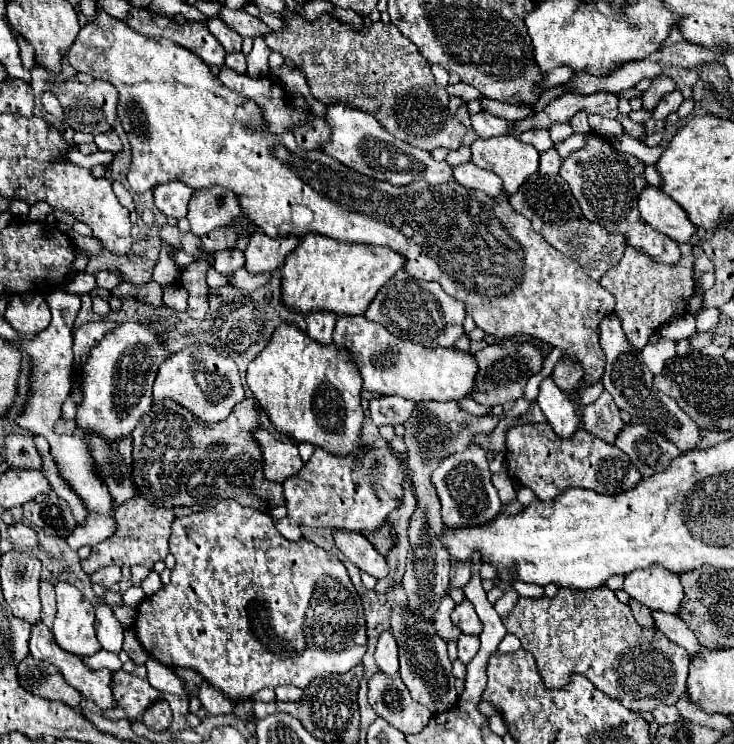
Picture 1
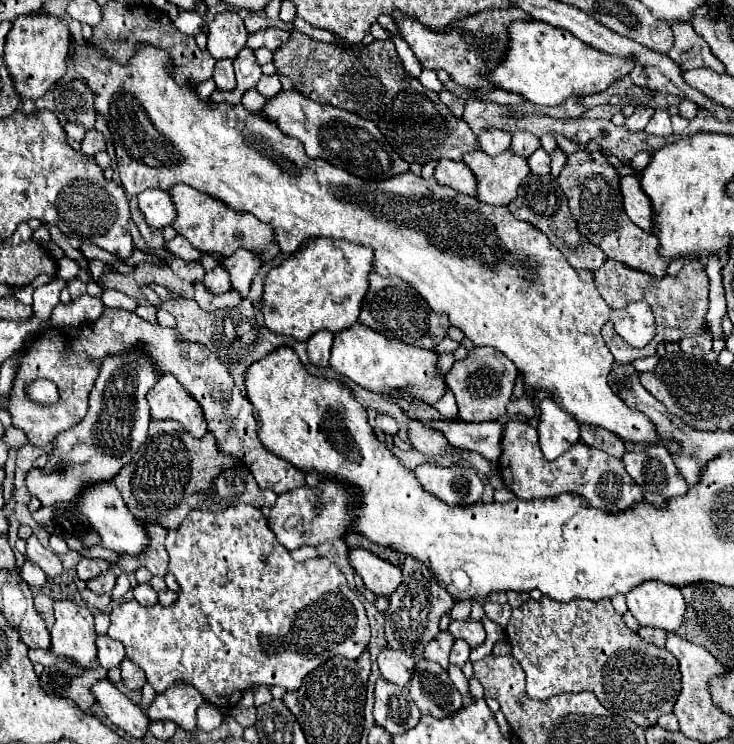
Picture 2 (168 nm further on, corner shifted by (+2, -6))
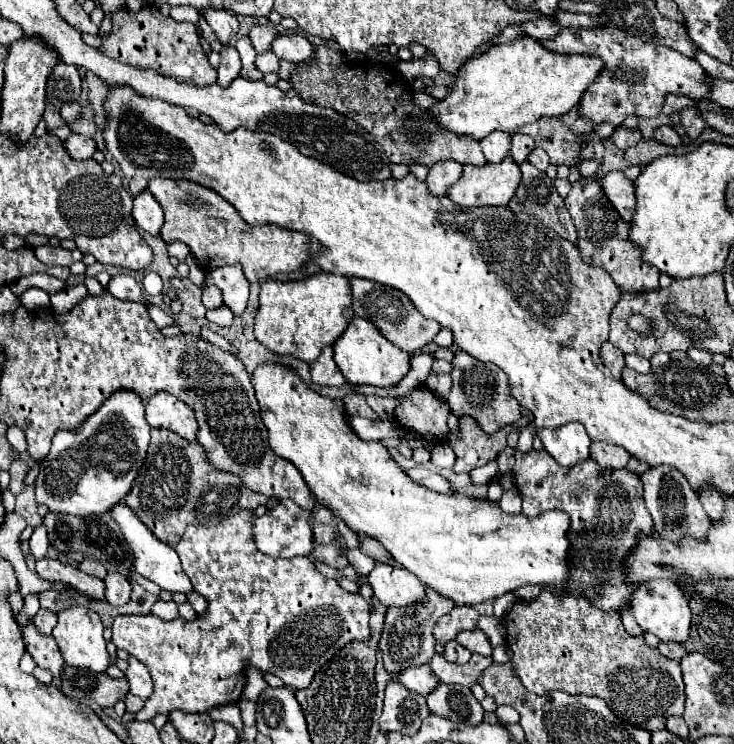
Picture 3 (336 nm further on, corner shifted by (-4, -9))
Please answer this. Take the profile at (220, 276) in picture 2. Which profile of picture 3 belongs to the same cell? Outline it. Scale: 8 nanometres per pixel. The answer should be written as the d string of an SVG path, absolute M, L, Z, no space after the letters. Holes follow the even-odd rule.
M208 283L202 291L202 303L206 309L216 309L222 305L222 295L218 291L218 287L214 287L212 283Z

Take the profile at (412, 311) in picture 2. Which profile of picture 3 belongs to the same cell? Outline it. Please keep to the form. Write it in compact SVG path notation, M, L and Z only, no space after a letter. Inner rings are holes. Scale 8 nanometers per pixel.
M350 279L350 287L352 287L354 315L372 321L390 343L394 343L406 353L422 351L428 343L432 343L434 335L440 331L440 325L436 321L422 317L422 313L414 309L414 305L402 295L402 291L394 287L378 285L376 281L366 281L366 279Z

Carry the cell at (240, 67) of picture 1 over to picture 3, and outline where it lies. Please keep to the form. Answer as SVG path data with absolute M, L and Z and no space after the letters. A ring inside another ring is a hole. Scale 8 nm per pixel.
M226 45L220 51L220 57L222 57L222 61L220 61L220 67L218 67L218 85L226 87L238 77L242 63L240 63L240 55L238 55L236 47Z

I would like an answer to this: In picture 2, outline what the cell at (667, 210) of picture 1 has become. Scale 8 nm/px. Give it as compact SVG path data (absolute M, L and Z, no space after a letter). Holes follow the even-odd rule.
M634 176L622 178L622 194L624 194L624 210L628 218L646 232L652 232L652 202L640 190L640 182Z

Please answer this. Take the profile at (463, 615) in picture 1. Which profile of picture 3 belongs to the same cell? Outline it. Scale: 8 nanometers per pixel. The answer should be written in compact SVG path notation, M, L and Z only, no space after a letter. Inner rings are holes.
M476 629L476 631L462 631L458 633L456 641L466 647L470 653L478 653L478 655L484 655L484 657L490 657L492 655L492 645L488 641L488 637L484 635L484 631Z

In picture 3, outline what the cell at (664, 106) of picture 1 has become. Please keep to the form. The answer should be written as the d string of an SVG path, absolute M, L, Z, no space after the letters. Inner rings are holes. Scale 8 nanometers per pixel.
M664 125L664 127L656 129L654 139L656 139L658 143L666 143L666 145L672 145L672 147L678 147L678 145L682 143L680 135L678 135L678 133L676 133L676 129L674 129L674 127L670 127L670 125Z

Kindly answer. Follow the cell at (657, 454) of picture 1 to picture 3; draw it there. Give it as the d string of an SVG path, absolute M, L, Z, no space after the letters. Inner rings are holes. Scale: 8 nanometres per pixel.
M660 465L654 469L648 469L642 477L644 483L644 503L648 513L652 515L656 535L660 535L664 541L680 543L682 537L694 537L694 539L706 539L706 533L710 529L710 517L702 509L702 503L698 495L692 491L686 477L668 465Z

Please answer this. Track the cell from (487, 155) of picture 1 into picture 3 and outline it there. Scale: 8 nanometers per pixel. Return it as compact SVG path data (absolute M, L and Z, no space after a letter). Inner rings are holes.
M510 157L498 165L466 165L462 177L448 189L448 197L462 207L508 205L520 183L520 169Z

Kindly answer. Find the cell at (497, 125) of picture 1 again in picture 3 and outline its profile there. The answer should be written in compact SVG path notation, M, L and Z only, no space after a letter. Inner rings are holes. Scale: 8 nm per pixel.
M494 131L490 135L486 135L480 141L480 147L484 151L484 157L488 163L498 163L502 161L508 151L510 151L510 133L502 133L502 131Z

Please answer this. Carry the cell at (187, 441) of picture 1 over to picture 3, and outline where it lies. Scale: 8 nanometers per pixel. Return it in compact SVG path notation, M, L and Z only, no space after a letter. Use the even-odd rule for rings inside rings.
M152 429L146 461L126 497L126 505L134 509L136 517L160 541L172 547L176 547L190 523L212 525L212 519L218 523L244 509L256 509L258 505L266 503L268 499L260 493L248 491L240 477L214 469L196 441L190 443L166 429Z

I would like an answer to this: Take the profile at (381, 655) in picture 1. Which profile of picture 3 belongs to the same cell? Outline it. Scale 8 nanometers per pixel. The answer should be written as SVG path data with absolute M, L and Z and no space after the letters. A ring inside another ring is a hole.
M420 665L420 667L412 667L412 669L406 669L398 675L398 681L410 689L410 691L416 691L420 693L422 697L428 697L432 693L434 687L438 687L438 677L434 675L434 671L430 669L430 665Z

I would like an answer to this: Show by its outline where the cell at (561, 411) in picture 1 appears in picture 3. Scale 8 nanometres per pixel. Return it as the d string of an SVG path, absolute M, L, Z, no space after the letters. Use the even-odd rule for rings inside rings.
M578 423L562 425L554 431L554 435L538 437L544 443L544 449L564 467L574 467L590 457L590 437L586 437L586 429Z

